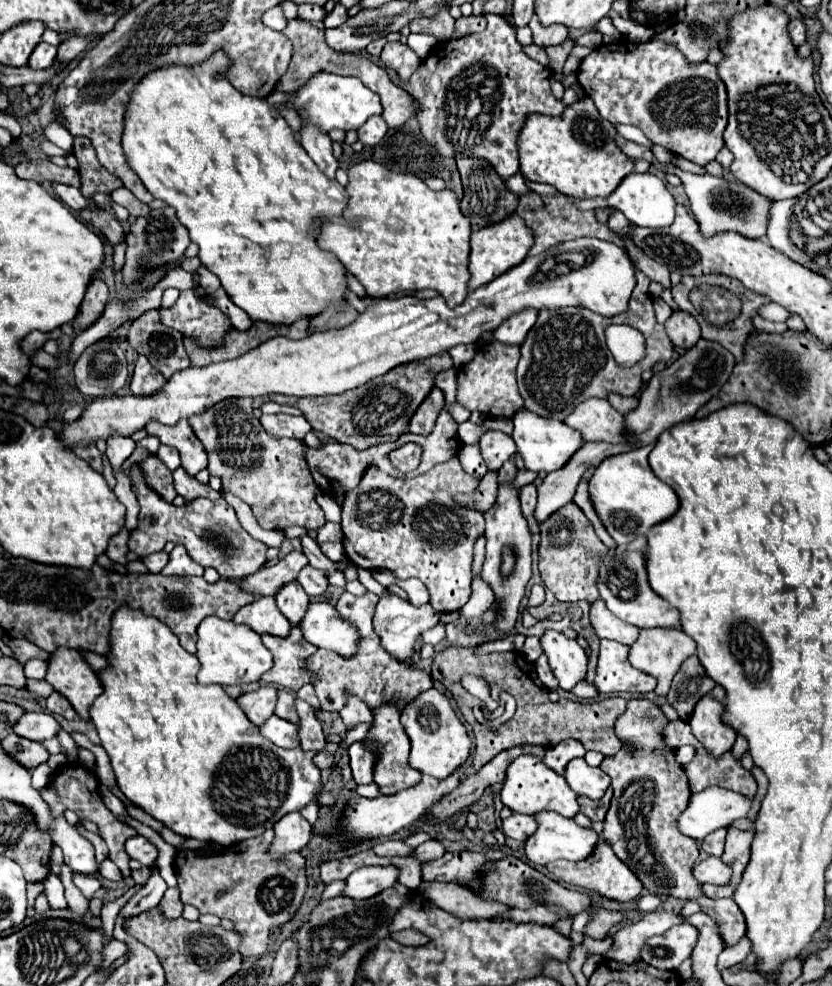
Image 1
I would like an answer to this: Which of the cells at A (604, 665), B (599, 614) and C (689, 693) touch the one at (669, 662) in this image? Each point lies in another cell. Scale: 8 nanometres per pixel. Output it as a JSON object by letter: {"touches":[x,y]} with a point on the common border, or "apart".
{"A":{"touches":[641,670]},"B":{"touches":[636,638]},"C":{"touches":[677,671]}}

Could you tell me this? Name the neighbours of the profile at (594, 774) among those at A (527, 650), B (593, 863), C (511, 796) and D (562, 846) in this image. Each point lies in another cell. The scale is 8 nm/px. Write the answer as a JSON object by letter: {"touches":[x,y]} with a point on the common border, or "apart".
{"A":"apart","B":"apart","C":{"touches":[569,786]},"D":"apart"}

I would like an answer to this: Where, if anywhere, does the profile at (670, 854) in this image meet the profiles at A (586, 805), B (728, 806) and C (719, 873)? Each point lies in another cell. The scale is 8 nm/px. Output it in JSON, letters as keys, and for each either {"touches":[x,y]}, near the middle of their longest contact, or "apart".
{"A":{"touches":[610,803]},"B":{"touches":[677,825]},"C":{"touches":[693,873]}}

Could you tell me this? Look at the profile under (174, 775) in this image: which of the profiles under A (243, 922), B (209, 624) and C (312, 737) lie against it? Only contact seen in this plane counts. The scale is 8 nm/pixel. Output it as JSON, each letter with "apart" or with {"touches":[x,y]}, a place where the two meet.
{"A":{"touches":[250,838]},"B":{"touches":[198,672]},"C":{"touches":[307,751]}}

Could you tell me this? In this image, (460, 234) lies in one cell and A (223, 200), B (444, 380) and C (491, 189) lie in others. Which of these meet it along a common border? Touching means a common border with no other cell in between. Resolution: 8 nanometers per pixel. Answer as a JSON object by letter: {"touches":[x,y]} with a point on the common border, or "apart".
{"A":{"touches":[336,223]},"B":"apart","C":{"touches":[465,216]}}

